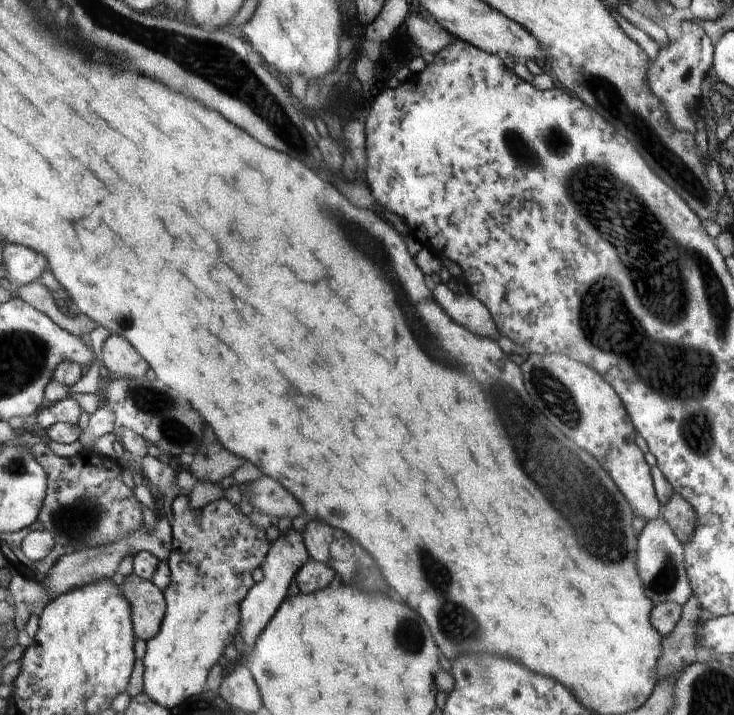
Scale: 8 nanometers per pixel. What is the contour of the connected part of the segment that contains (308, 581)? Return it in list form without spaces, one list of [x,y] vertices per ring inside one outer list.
[[[310,558],[295,575],[294,582],[299,592],[318,592],[322,588],[335,584],[336,577],[336,571],[330,565]]]

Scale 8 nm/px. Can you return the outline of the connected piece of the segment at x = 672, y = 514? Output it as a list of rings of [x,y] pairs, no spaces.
[[[674,493],[670,502],[664,506],[663,516],[682,544],[686,544],[694,530],[698,528],[696,512],[678,493]]]

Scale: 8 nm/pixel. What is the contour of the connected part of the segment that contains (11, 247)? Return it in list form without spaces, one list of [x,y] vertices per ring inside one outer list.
[[[5,243],[4,260],[8,270],[7,278],[13,285],[14,295],[19,294],[20,288],[40,280],[51,268],[44,254],[18,243]]]

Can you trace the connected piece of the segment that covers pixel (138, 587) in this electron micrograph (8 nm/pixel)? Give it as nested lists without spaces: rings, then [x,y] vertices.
[[[135,572],[121,579],[120,590],[132,602],[136,634],[141,640],[154,639],[167,612],[167,599],[162,596],[162,590]]]

